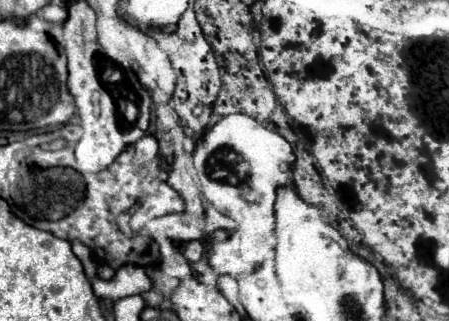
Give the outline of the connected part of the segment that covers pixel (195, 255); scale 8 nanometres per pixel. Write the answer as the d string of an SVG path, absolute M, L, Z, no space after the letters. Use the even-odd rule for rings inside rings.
M193 240L185 246L185 252L183 256L189 260L189 262L197 262L201 256L203 256L203 250L205 250L205 244L203 240Z

